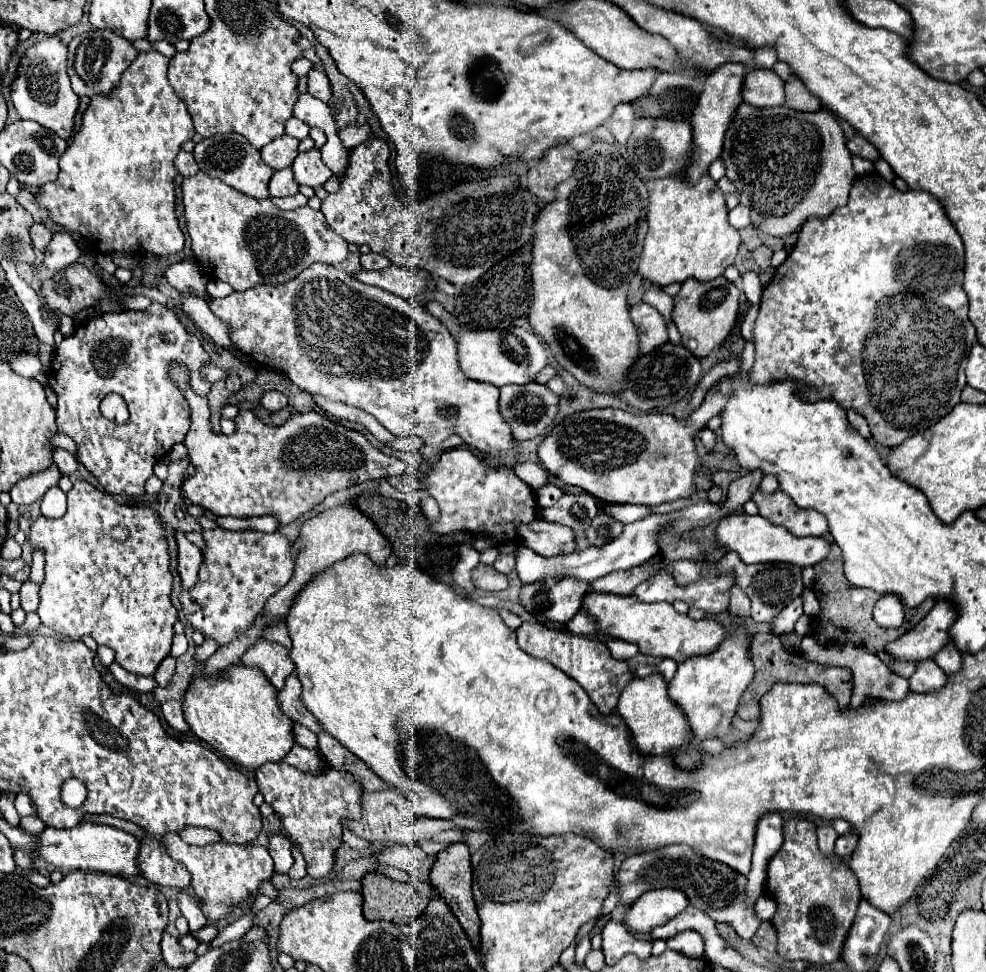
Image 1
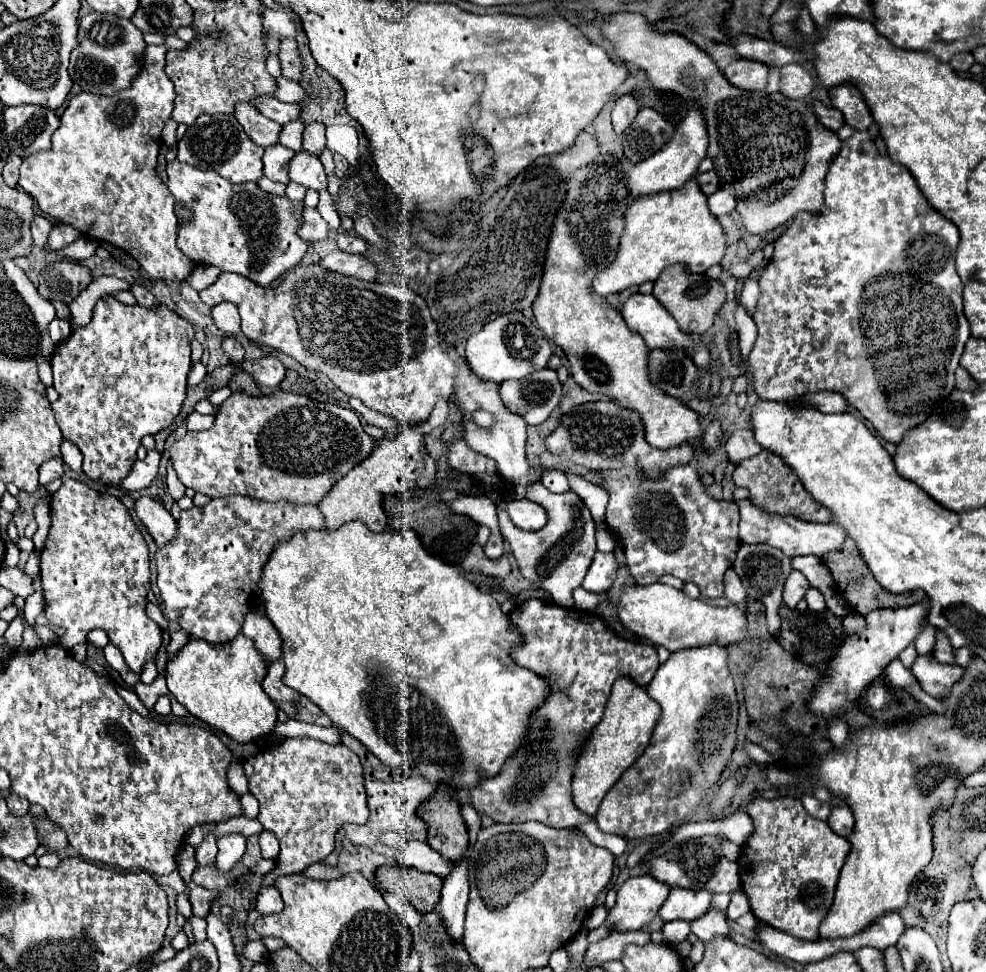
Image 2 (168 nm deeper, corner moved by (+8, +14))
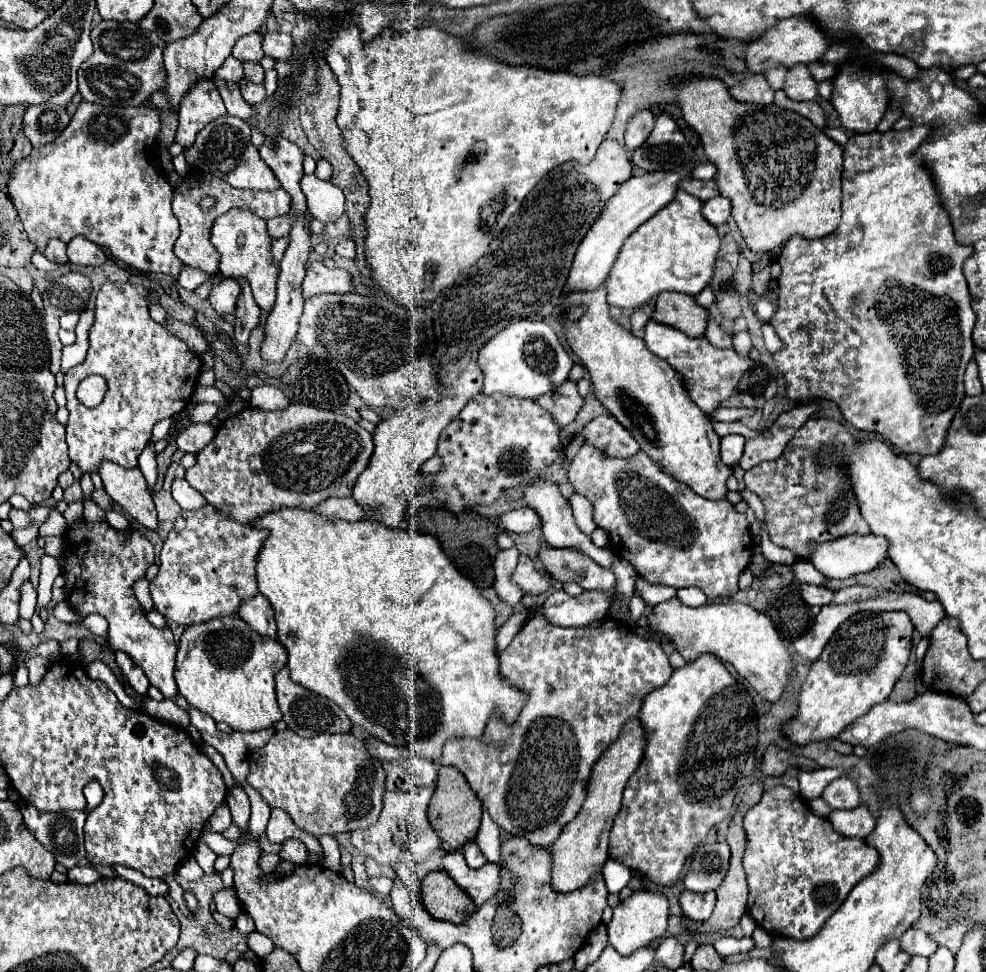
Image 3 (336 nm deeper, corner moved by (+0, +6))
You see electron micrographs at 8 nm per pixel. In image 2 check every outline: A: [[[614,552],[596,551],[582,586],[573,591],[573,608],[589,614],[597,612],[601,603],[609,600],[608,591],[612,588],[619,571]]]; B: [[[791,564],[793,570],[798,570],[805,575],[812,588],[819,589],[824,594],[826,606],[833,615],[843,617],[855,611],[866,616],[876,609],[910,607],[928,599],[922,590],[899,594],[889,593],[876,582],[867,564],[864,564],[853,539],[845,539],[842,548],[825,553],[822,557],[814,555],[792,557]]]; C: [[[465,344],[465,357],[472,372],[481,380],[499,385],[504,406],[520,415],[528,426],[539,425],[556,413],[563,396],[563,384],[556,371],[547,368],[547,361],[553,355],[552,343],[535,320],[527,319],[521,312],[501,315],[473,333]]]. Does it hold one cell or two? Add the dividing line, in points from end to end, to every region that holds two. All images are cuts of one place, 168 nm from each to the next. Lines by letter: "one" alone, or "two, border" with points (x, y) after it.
A: two, border (580, 586), (587, 591), (595, 593), (607, 592)
B: two, border (821, 557), (820, 559), (829, 570), (841, 599), (850, 611)
C: two, border (546, 368), (535, 370), (521, 378), (506, 379), (499, 385)

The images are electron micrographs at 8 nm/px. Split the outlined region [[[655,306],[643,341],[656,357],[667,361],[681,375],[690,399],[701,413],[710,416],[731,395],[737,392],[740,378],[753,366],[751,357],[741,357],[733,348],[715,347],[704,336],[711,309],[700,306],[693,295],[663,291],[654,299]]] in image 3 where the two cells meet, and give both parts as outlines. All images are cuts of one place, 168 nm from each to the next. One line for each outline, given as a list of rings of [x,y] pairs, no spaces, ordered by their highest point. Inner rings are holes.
[[[663,291],[658,294],[654,302],[654,312],[650,320],[674,327],[688,337],[704,336],[711,309],[700,306],[693,295]]]
[[[649,320],[643,341],[656,357],[667,361],[681,375],[690,399],[701,413],[710,416],[731,395],[737,392],[740,378],[753,366],[751,357],[741,357],[733,348],[715,347],[705,336],[688,337],[682,331]]]

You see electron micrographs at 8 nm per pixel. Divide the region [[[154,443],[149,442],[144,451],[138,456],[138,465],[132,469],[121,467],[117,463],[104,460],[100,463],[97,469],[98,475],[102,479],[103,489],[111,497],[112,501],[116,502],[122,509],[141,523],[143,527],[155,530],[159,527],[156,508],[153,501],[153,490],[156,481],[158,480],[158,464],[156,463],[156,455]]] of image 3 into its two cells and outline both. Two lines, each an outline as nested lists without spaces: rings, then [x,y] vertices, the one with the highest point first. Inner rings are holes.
[[[149,442],[144,451],[138,456],[138,467],[142,471],[142,475],[144,475],[144,479],[146,479],[146,483],[148,483],[148,489],[150,489],[150,493],[153,493],[154,485],[156,485],[156,481],[158,480],[158,464],[156,463],[156,455],[154,449],[154,443]]]
[[[104,460],[97,469],[103,489],[122,509],[141,523],[143,527],[155,530],[159,527],[153,493],[142,475],[140,467],[126,469],[117,463]]]

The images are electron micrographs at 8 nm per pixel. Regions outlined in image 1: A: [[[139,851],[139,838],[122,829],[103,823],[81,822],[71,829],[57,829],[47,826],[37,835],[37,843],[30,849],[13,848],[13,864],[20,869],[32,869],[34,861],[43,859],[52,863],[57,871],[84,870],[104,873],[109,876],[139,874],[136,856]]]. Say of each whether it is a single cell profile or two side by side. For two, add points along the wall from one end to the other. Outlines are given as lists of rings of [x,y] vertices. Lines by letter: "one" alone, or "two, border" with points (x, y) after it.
A: one

